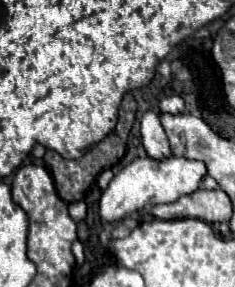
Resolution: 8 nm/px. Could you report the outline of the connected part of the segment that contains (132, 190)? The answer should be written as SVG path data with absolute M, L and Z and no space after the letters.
M170 156L166 160L152 160L152 158L136 158L128 166L124 166L102 192L98 202L98 216L106 222L120 222L124 216L146 208L148 204L170 204L176 202L180 196L192 194L198 190L202 178L206 174L206 166L202 162Z

